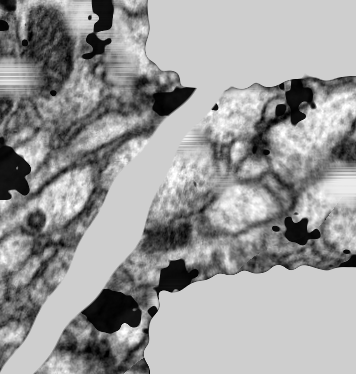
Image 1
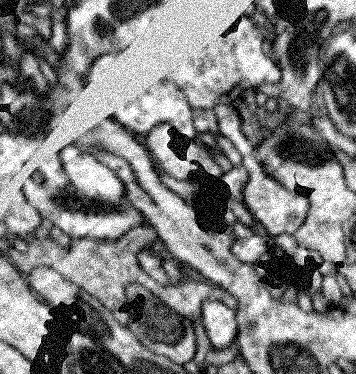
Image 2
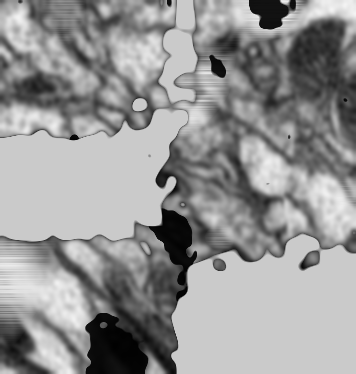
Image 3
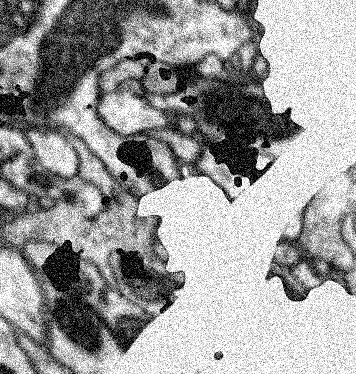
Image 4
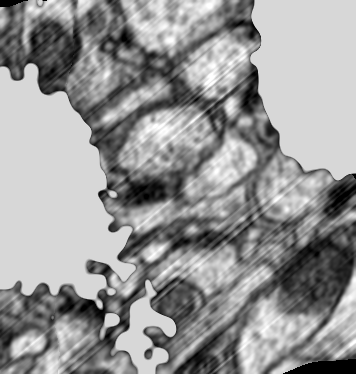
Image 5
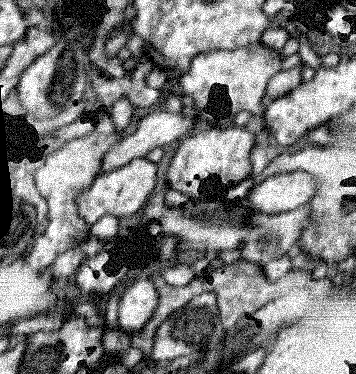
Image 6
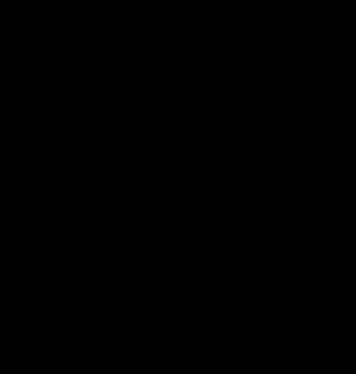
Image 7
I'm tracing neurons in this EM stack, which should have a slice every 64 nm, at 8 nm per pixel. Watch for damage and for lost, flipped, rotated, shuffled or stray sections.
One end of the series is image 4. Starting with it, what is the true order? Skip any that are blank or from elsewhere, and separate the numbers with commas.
4, 2, 3, 6, 1, 5

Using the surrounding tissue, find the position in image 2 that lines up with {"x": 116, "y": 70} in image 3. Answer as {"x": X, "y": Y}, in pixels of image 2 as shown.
{"x": 117, "y": 119}

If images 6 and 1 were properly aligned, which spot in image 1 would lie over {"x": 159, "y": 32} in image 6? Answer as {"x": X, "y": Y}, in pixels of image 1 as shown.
{"x": 130, "y": 48}

